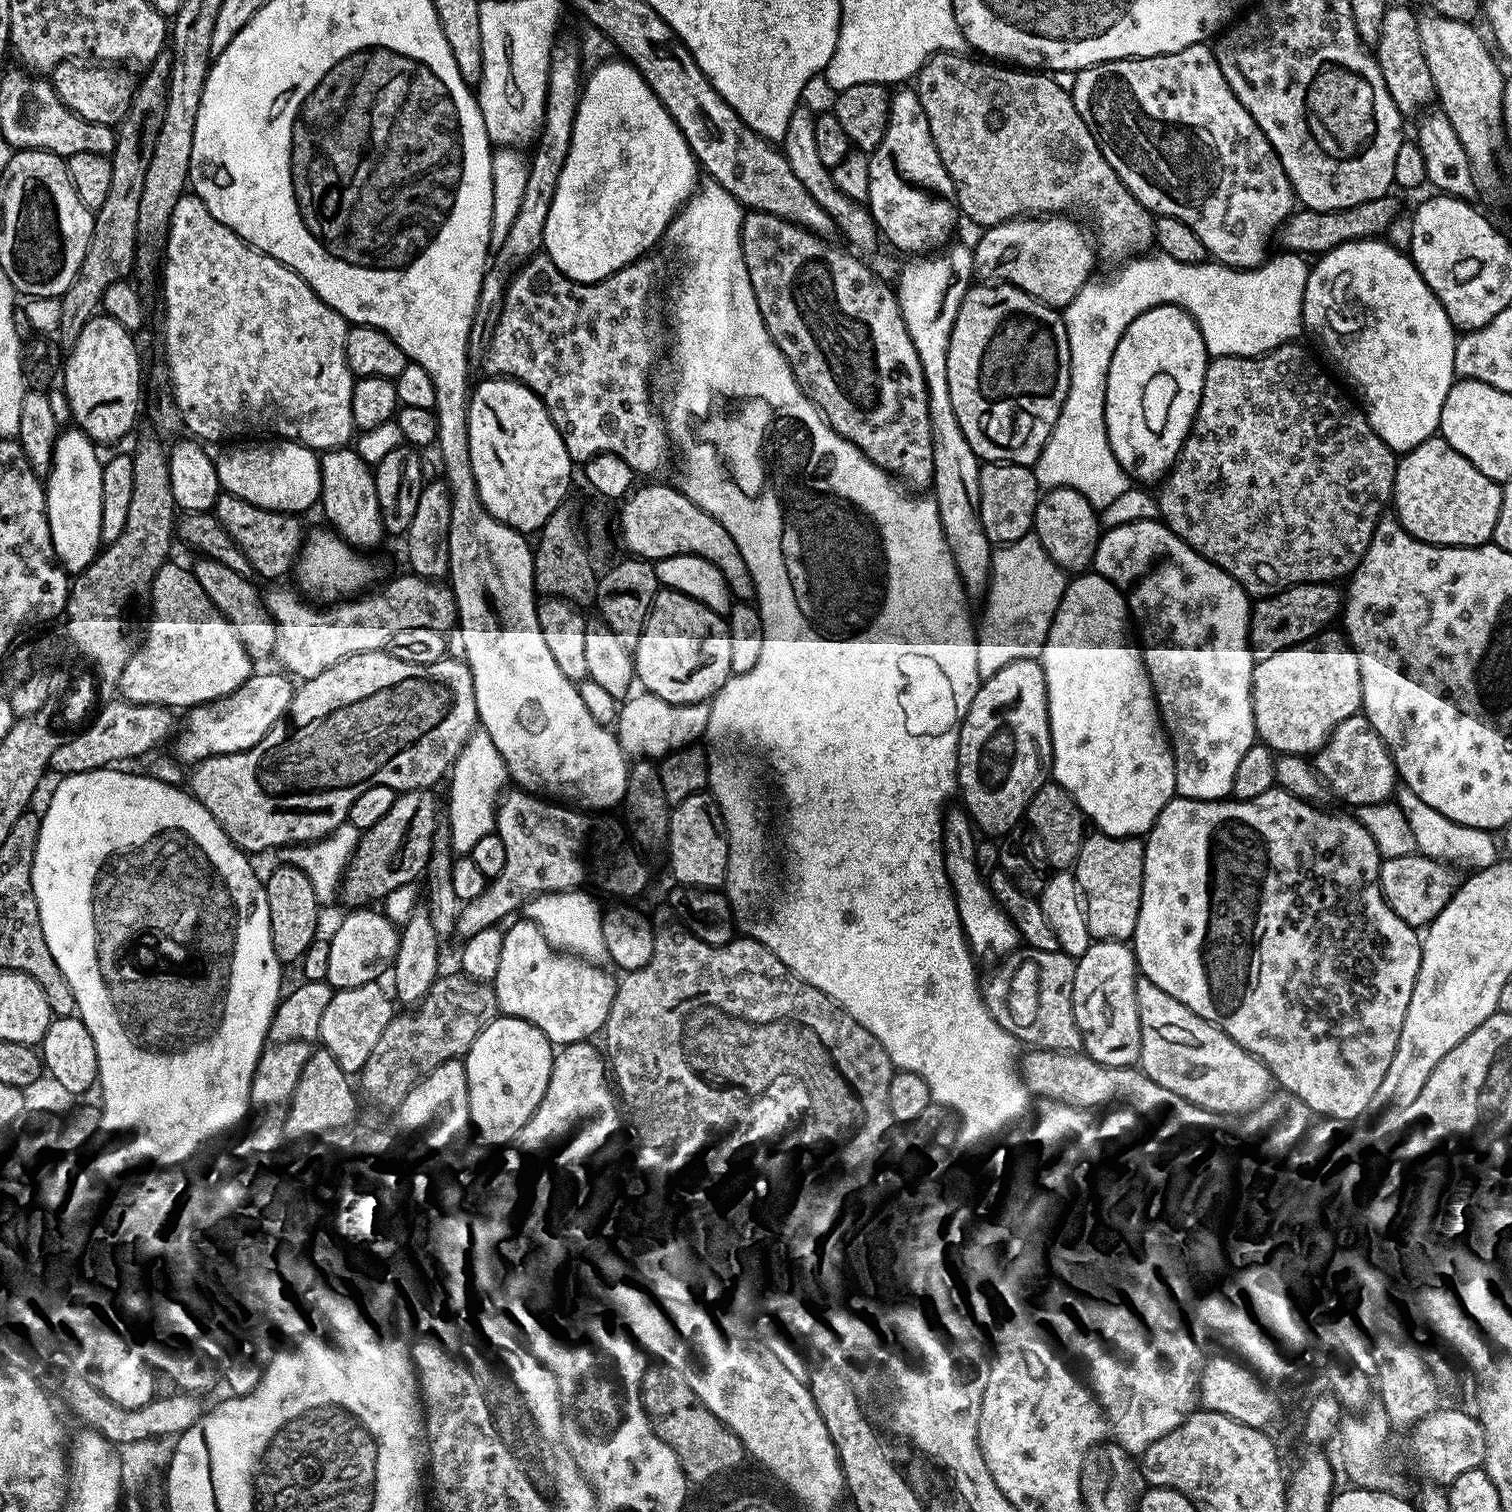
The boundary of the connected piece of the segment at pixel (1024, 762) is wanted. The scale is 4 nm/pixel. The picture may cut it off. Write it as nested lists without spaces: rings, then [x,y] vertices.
[[[1039,659],[1012,661],[1000,670],[989,680],[981,683],[980,689],[974,694],[970,702],[970,710],[960,727],[960,741],[956,751],[956,783],[958,785],[958,796],[962,801],[962,806],[967,810],[972,818],[972,823],[976,825],[981,833],[987,834],[992,838],[1002,838],[1005,834],[1016,827],[1025,819],[1028,811],[1028,804],[1038,794],[1042,785],[1049,783],[1050,773],[1052,771],[1052,731],[1050,730],[1050,714],[1048,713],[1048,691],[1046,690],[1046,674],[1044,665]]]

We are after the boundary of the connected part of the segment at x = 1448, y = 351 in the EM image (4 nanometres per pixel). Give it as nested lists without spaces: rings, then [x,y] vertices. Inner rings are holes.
[[[1373,238],[1371,240],[1351,240],[1334,250],[1323,253],[1316,265],[1311,265],[1308,281],[1304,287],[1302,301],[1302,324],[1322,347],[1328,351],[1328,360],[1344,376],[1349,376],[1358,387],[1364,391],[1364,404],[1362,411],[1367,416],[1370,426],[1390,446],[1393,452],[1403,454],[1414,446],[1418,446],[1424,440],[1429,440],[1437,435],[1439,429],[1439,415],[1442,414],[1443,402],[1446,401],[1447,392],[1452,388],[1456,371],[1454,370],[1454,350],[1458,339],[1457,329],[1453,328],[1442,302],[1430,290],[1430,286],[1422,278],[1422,274],[1416,269],[1416,263],[1412,261],[1407,251],[1396,248],[1389,244],[1387,239]]]

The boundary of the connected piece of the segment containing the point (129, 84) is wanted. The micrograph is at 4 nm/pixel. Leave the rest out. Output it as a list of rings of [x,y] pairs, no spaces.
[[[64,60],[50,73],[50,83],[56,96],[75,116],[89,120],[92,124],[119,125],[132,101],[134,76],[119,72],[116,66],[89,66],[84,62]]]

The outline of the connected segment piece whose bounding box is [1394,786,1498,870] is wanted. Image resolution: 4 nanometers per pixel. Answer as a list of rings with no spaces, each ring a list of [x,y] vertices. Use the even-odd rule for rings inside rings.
[[[1397,787],[1394,793],[1395,803],[1399,804],[1402,814],[1406,814],[1406,822],[1410,822],[1410,830],[1414,830],[1414,842],[1416,852],[1421,856],[1429,856],[1432,860],[1443,860],[1453,865],[1473,864],[1473,869],[1489,868],[1497,863],[1496,848],[1498,852],[1498,840],[1492,832],[1478,830],[1474,826],[1462,826],[1458,822],[1450,822],[1446,814],[1438,814],[1434,806],[1426,806],[1418,794],[1414,794],[1409,788]]]

